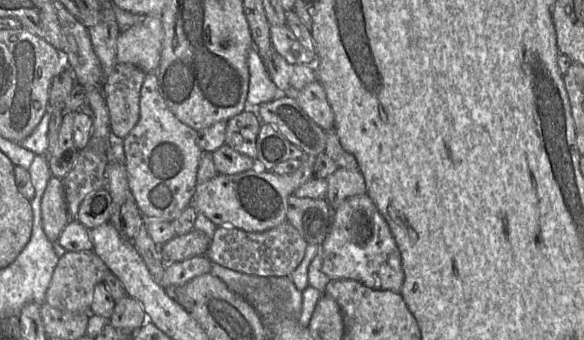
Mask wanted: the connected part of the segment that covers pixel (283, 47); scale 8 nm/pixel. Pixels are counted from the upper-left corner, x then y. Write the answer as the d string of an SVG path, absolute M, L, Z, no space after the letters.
M270 26L274 50L291 65L315 65L316 53L306 50L286 26Z

